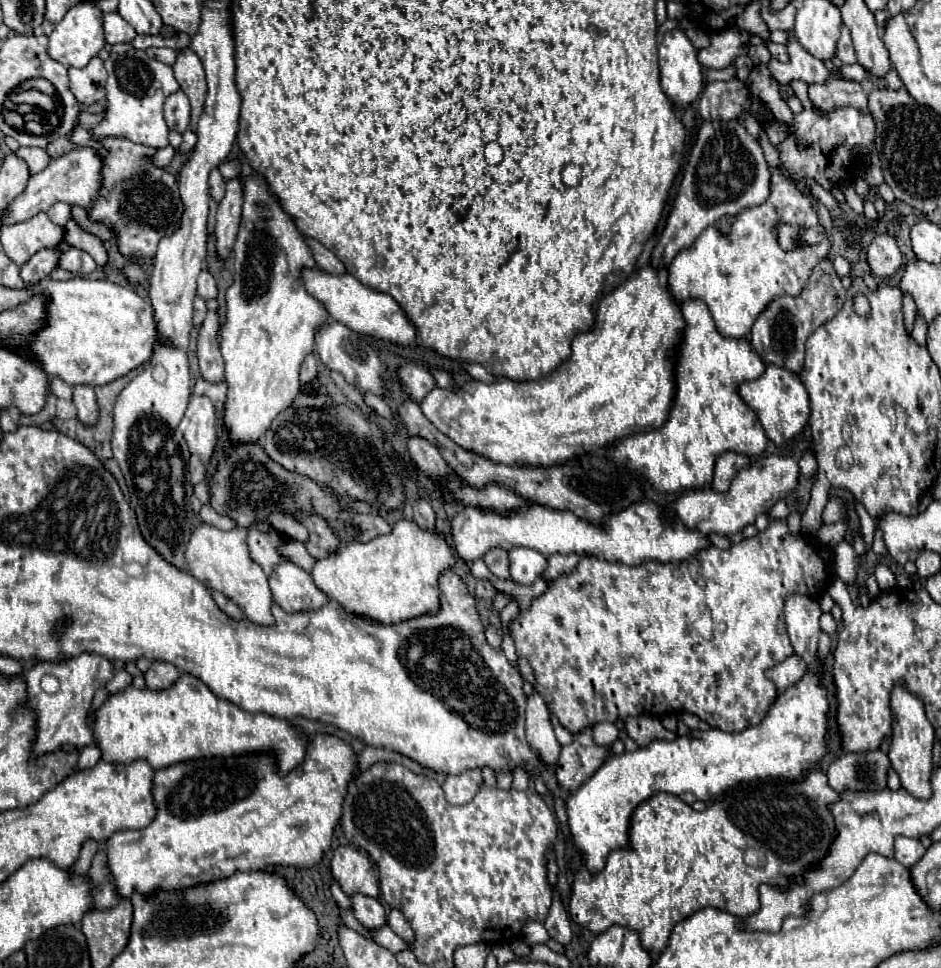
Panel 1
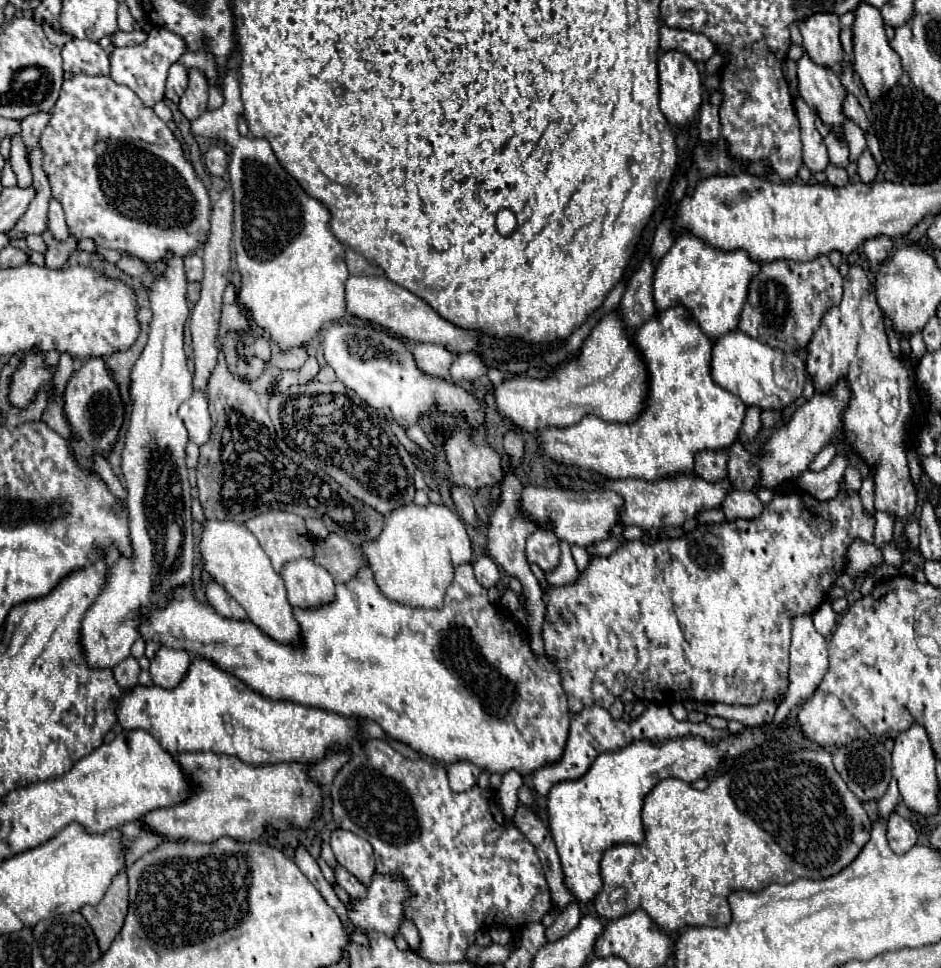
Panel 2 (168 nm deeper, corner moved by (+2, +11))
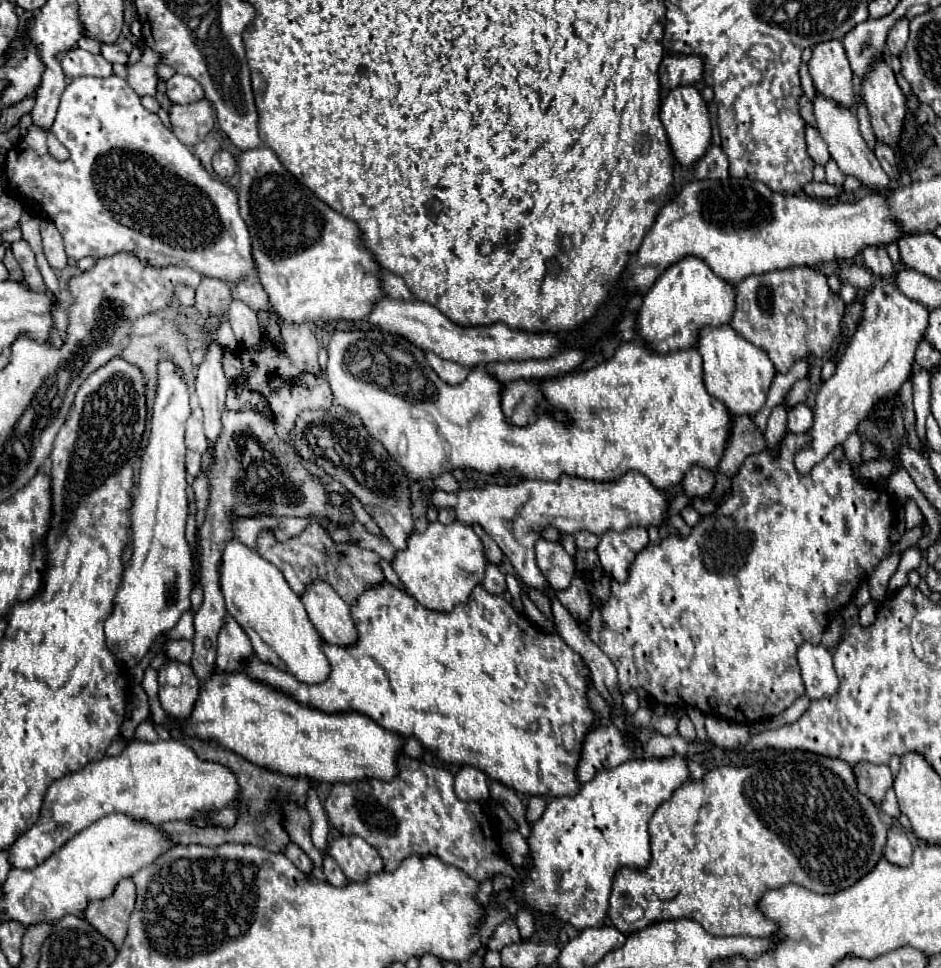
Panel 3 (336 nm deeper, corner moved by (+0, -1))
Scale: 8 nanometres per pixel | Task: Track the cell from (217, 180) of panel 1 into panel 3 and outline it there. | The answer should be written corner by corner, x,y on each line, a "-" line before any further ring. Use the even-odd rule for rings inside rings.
218,151
212,159
212,165
214,165
214,171
218,173
220,179
230,179
238,171
234,155
228,151

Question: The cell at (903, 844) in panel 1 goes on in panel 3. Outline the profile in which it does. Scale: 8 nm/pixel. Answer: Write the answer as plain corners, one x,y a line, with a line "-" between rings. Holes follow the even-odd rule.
896,825
890,827
884,857
892,865
900,865
900,867
906,867
912,863
912,843
902,827
896,827

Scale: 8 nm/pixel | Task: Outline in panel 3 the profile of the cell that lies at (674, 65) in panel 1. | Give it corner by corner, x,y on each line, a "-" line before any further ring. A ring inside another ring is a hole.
694,87
672,89
660,107
660,119
666,129
666,137
672,147
672,153
682,167
692,167
698,159
702,159
706,149
712,145
712,127
710,127
708,107
702,95

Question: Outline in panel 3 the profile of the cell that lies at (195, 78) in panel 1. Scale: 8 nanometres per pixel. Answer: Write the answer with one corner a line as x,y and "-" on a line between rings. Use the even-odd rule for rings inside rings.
206,99
184,107
170,107
170,125
184,145
194,147
212,131
214,111

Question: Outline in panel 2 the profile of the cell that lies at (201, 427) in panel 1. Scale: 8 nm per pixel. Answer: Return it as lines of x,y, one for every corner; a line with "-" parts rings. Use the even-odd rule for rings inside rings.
194,391
188,401
178,409
180,419
188,429
190,441
204,445
210,437
210,415
208,415
208,395
204,391

